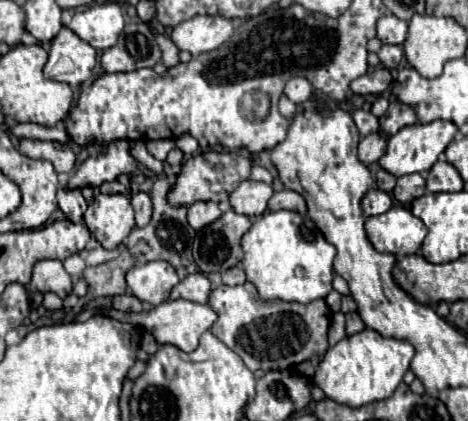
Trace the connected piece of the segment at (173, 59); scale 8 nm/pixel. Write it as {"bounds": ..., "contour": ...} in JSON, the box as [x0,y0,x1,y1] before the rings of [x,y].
{"bounds":[153,30,179,68],"contour":[[[153,30],[153,36],[155,36],[155,40],[157,40],[159,48],[161,48],[161,54],[163,54],[161,60],[163,60],[163,64],[165,64],[167,68],[179,64],[179,50],[177,50],[177,46],[175,46],[167,36],[159,34],[157,30]]]}

